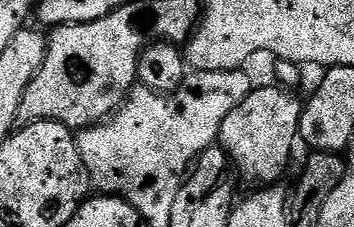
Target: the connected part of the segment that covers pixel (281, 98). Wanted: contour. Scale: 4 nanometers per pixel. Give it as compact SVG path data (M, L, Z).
M253 87L252 93L226 114L218 137L219 147L227 152L235 171L248 180L257 180L260 186L272 186L279 181L276 179L287 170L300 131L302 100L291 96L287 87L275 87Z

